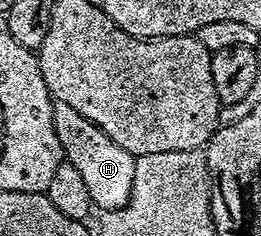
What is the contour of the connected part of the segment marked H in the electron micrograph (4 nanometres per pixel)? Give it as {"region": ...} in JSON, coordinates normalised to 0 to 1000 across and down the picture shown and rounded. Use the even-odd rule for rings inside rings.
{"region":[[[203,428],[203,513],[211,559],[226,568],[226,610],[249,657],[245,691],[287,703],[349,822],[360,886],[391,903],[437,898],[502,839],[502,771],[517,763],[517,669],[456,602],[425,602],[364,517],[318,500],[303,466],[257,449],[257,432]]]}

